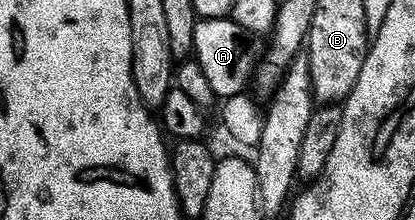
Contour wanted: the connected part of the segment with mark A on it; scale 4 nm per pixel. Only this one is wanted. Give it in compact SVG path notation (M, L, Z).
M230 17L225 19L200 19L193 33L195 49L193 59L199 63L205 78L212 86L217 97L241 95L248 90L257 64L261 59L260 40L251 35L241 25L237 25Z

